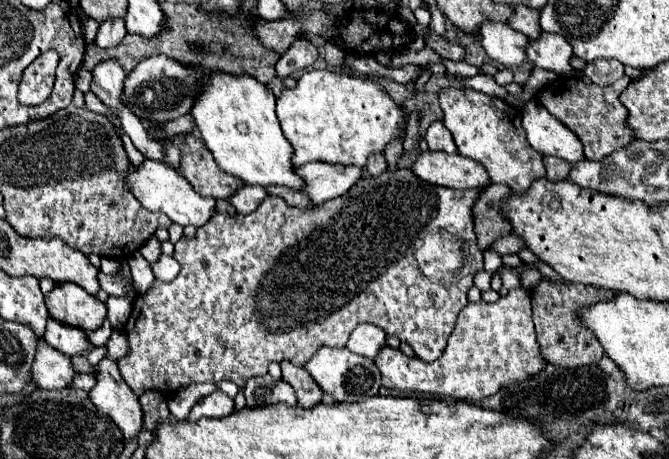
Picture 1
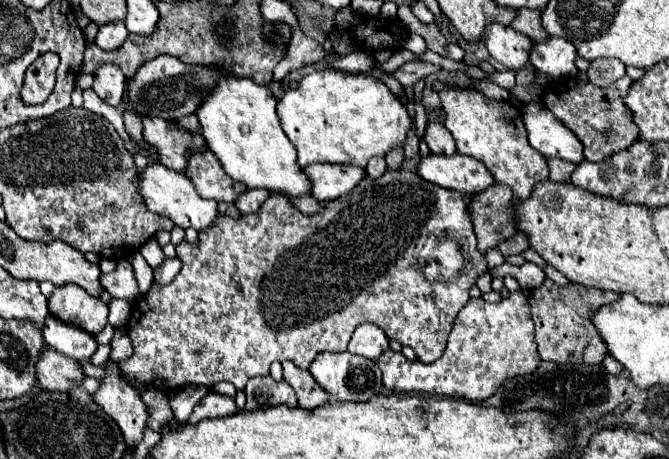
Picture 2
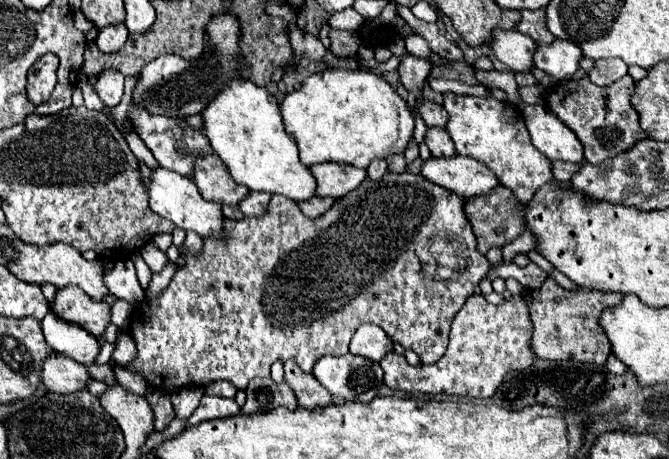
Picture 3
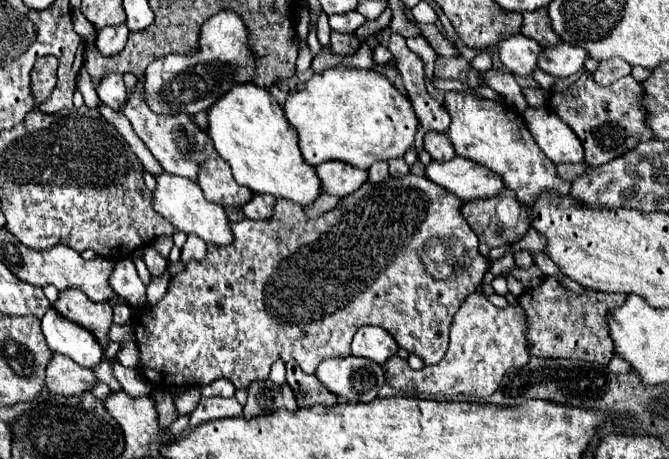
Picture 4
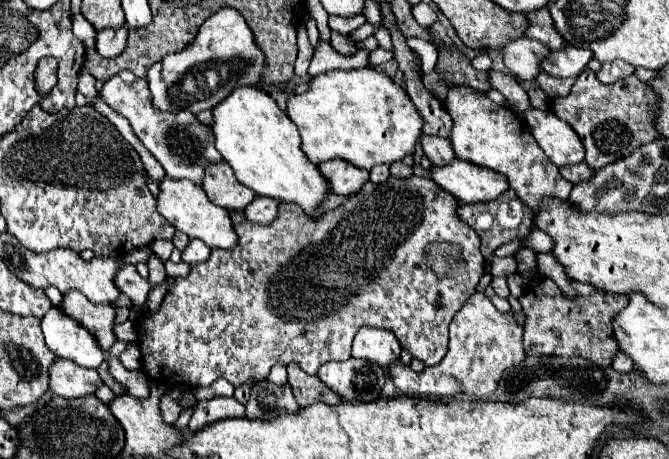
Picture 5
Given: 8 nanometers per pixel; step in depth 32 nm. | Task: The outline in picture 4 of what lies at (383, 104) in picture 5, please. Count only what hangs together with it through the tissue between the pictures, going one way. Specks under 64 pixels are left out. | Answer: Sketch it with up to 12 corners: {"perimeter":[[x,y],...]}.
{"perimeter":[[374,70],[286,98],[308,164],[402,158],[420,120]]}

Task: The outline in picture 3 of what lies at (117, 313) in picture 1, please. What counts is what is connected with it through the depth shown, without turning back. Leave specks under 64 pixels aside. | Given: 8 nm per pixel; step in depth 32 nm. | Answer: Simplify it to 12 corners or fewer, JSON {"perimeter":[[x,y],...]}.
{"perimeter":[[124,300],[112,304],[112,324],[124,328],[132,306]]}

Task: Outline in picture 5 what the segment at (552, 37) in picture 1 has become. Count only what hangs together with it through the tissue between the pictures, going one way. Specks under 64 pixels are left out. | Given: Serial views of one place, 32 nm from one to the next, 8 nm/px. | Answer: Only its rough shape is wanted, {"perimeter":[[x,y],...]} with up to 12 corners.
{"perimeter":[[568,46],[552,52],[542,70],[554,78],[576,78],[592,52]]}

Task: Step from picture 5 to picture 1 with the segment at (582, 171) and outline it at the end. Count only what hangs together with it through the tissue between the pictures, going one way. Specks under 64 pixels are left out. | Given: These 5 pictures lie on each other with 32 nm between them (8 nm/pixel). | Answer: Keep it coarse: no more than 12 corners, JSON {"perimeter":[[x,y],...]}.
{"perimeter":[[544,156],[546,178],[568,180],[572,164],[566,160]]}

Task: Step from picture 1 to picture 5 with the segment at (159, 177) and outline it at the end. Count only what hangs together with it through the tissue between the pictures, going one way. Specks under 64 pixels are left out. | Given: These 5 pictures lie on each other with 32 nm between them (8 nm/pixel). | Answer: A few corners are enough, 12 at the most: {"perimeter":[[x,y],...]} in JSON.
{"perimeter":[[190,180],[160,182],[158,212],[208,248],[236,248],[228,210]]}

